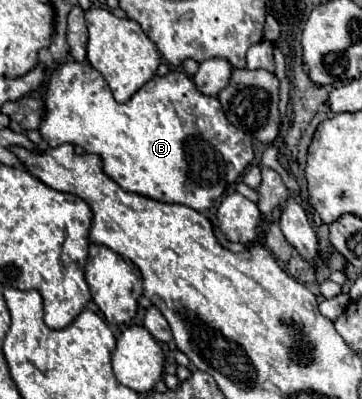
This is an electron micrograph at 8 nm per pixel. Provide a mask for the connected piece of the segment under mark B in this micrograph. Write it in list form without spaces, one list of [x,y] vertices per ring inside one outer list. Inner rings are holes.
[[[87,60],[65,62],[51,74],[45,86],[45,118],[41,120],[39,132],[51,148],[73,144],[81,146],[87,154],[99,156],[103,172],[123,190],[159,202],[185,204],[199,212],[211,208],[253,160],[251,138],[225,118],[219,98],[201,94],[193,80],[177,70],[171,70],[165,76],[153,76],[125,104],[119,104],[111,96],[105,78]]]

